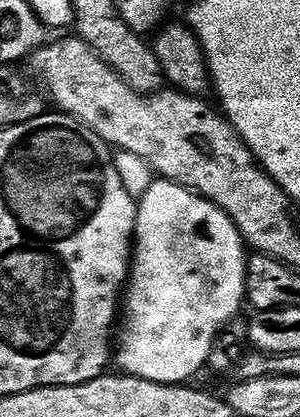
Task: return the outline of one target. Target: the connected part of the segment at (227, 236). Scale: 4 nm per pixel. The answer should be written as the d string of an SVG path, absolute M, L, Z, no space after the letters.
M161 178L155 179L148 191L137 201L138 222L134 225L134 239L132 241L132 263L130 265L130 274L128 283L124 288L124 303L120 308L120 331L116 336L116 364L119 364L121 371L128 376L138 376L142 380L148 382L156 382L157 384L172 384L175 386L185 385L201 368L207 367L210 359L210 351L212 350L212 342L216 338L216 334L220 334L220 330L230 320L235 319L239 315L238 312L244 308L246 300L246 274L248 271L248 248L244 243L241 234L236 230L236 226L228 218L228 214L224 214L224 210L220 210L212 202L208 202L202 196L190 192L184 186L173 184L170 180Z

